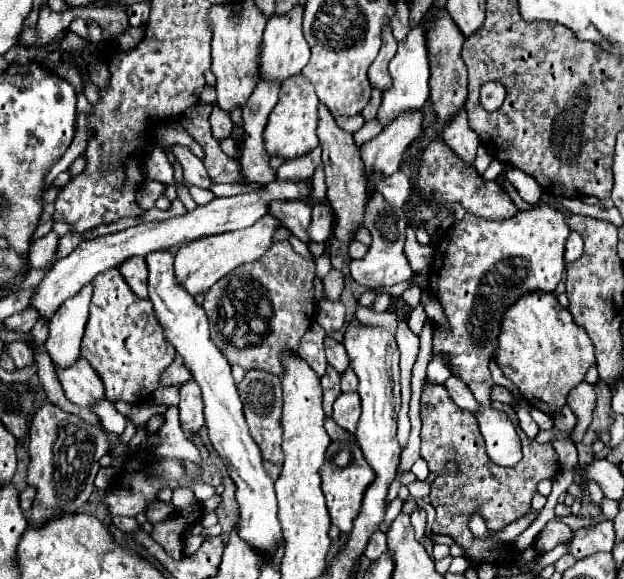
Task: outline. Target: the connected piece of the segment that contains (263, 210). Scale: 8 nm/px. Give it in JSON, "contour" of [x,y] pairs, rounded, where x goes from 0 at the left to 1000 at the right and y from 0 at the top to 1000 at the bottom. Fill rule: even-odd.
{"contour":[[[439,311],[426,321],[417,321],[413,328],[394,332],[394,335],[381,335],[381,339],[369,339],[369,342],[343,342],[333,356],[317,356],[311,366],[301,366],[285,377],[269,377],[263,383],[237,383],[237,387],[224,387],[224,390],[215,390],[215,394],[205,394],[205,397],[196,397],[186,404],[138,415],[119,435],[112,435],[106,446],[96,446],[83,459],[83,466],[64,487],[64,494],[51,515],[51,528],[64,539],[67,549],[80,553],[87,546],[87,539],[96,532],[96,525],[106,515],[119,511],[135,491],[147,487],[154,473],[176,466],[183,459],[192,459],[199,449],[205,449],[212,442],[234,442],[240,435],[269,432],[276,425],[288,425],[295,418],[314,415],[314,411],[397,394],[410,380],[417,380],[420,373],[429,370],[433,349],[439,349],[439,345],[468,345],[468,349],[487,345],[487,339],[497,335],[497,325],[500,325],[500,311],[490,311],[490,314]]]}

